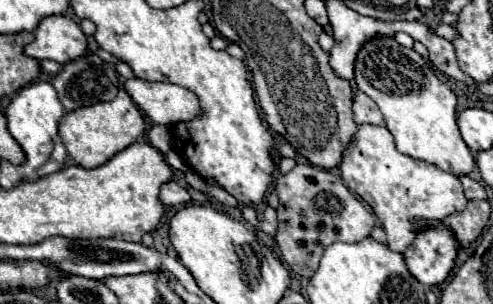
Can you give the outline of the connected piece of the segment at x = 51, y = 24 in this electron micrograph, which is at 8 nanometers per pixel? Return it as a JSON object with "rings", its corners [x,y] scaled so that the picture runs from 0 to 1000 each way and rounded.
{"rings":[[[93,53],[69,99],[69,138],[49,171],[73,197],[142,204],[174,178],[174,118],[162,86],[134,53]]]}

